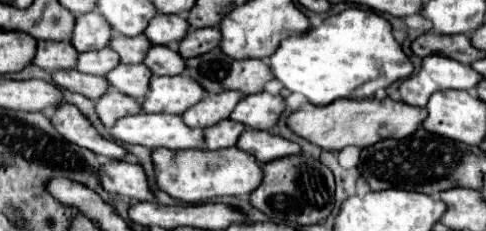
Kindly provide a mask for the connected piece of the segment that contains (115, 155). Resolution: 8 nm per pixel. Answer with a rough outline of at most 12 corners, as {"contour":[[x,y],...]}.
{"contour":[[75,105],[49,115],[65,139],[97,155],[119,161],[123,145],[101,137]]}

